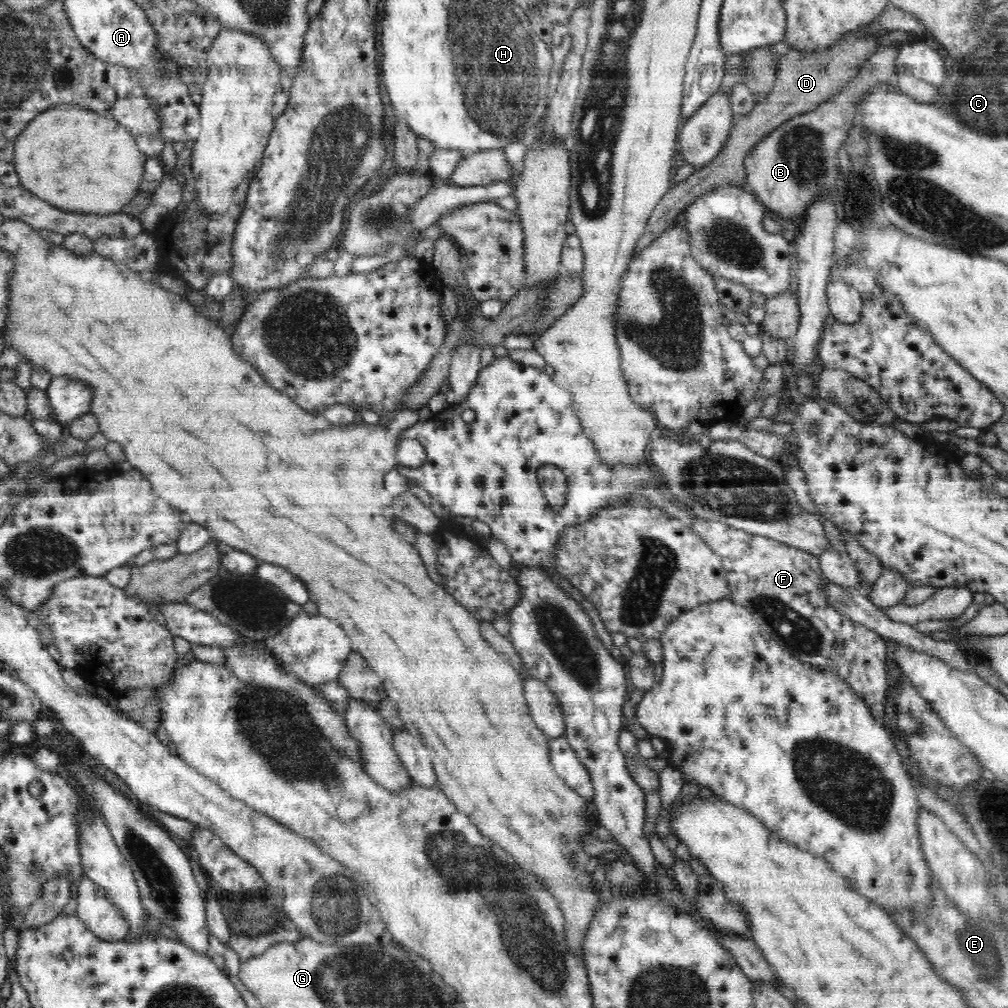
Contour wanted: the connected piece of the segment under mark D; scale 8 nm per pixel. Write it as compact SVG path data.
M878 34L870 38L858 36L856 40L853 40L854 37L851 36L846 40L836 42L830 48L817 51L798 51L798 49L791 48L778 62L778 70L770 94L764 101L754 106L752 112L736 119L736 123L727 136L724 148L710 162L697 166L689 177L671 186L658 201L640 240L636 242L633 255L642 252L642 248L650 246L662 232L674 226L676 216L684 212L689 204L703 194L712 192L722 184L745 186L747 178L744 158L750 154L750 150L790 118L812 111L822 102L829 101L832 95L839 93L847 83L853 80L860 66L879 49L878 38Z

